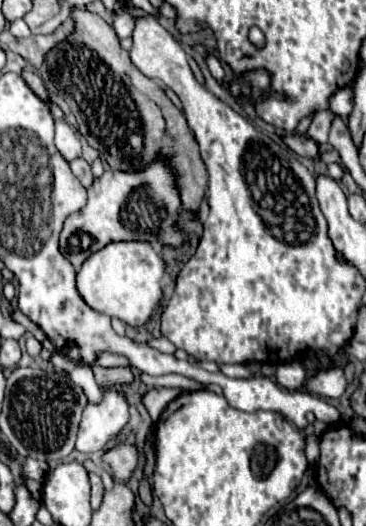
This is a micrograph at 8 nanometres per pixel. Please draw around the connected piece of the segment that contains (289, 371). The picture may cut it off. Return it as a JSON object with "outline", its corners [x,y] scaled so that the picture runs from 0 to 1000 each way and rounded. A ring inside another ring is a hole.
{"outline":[[[795,686],[795,690],[779,690],[779,694],[762,694],[757,702],[757,728],[790,743],[811,743],[828,736],[828,724],[833,724],[833,702],[817,686]]]}

